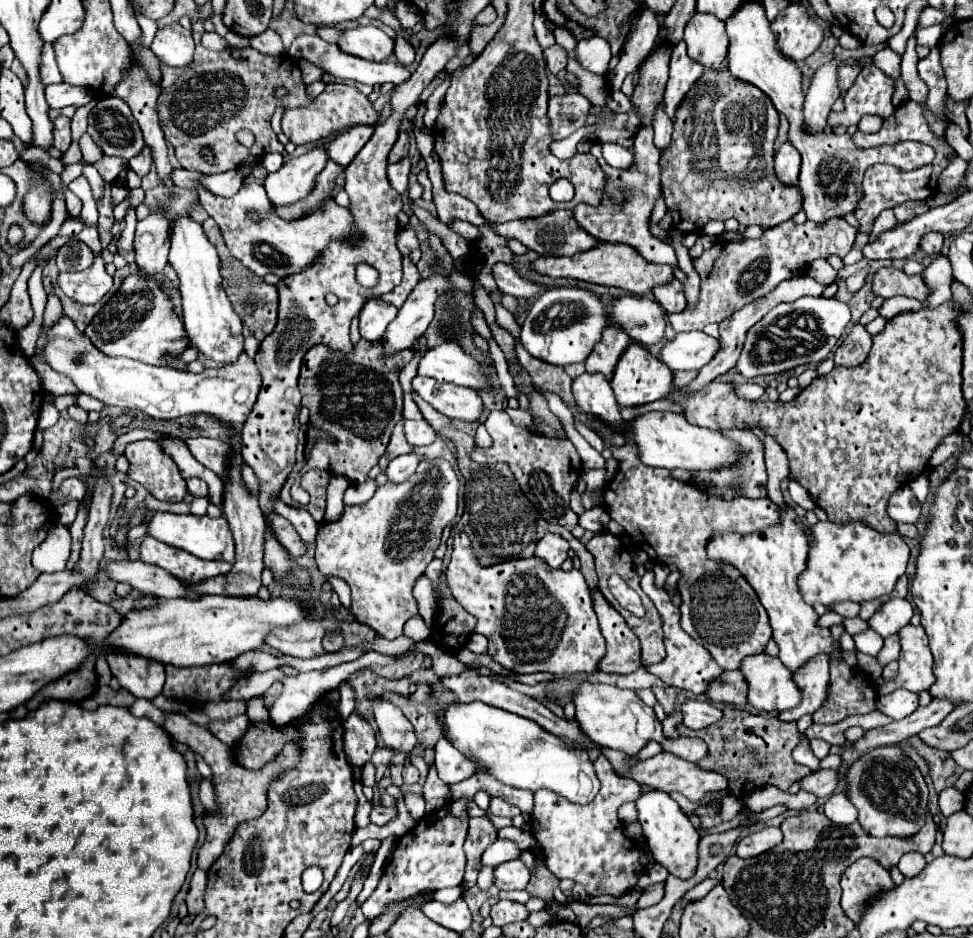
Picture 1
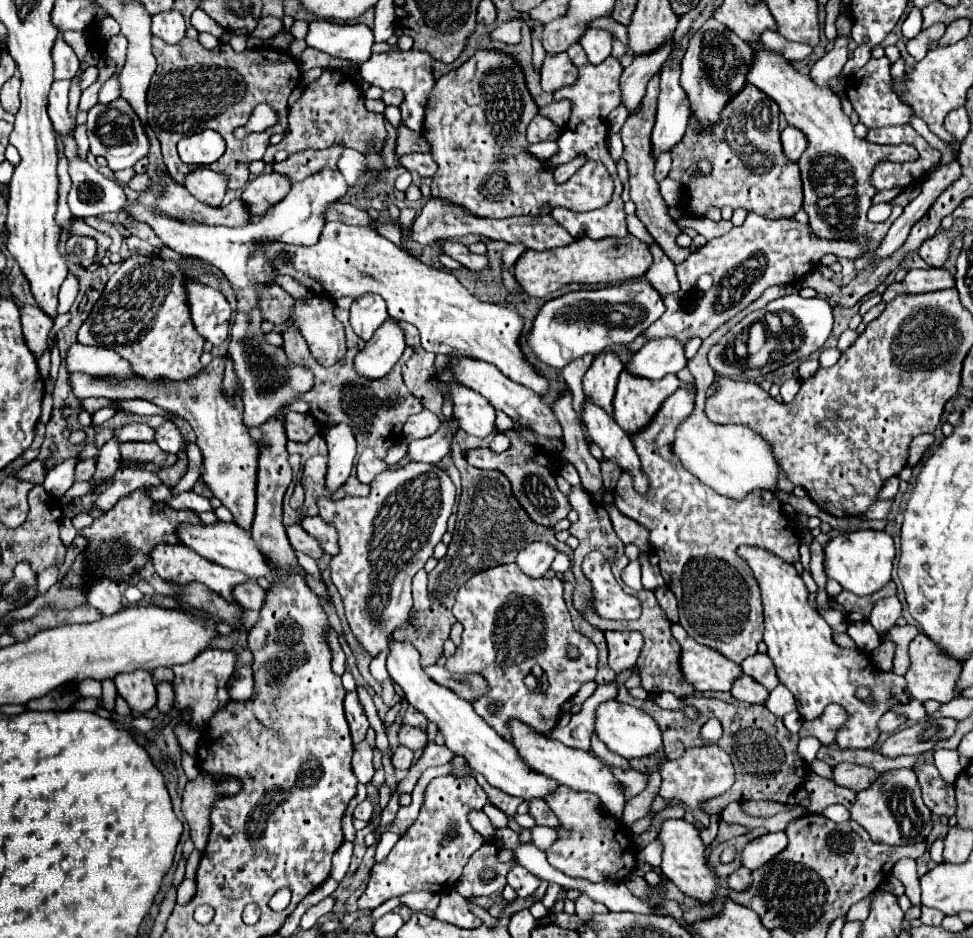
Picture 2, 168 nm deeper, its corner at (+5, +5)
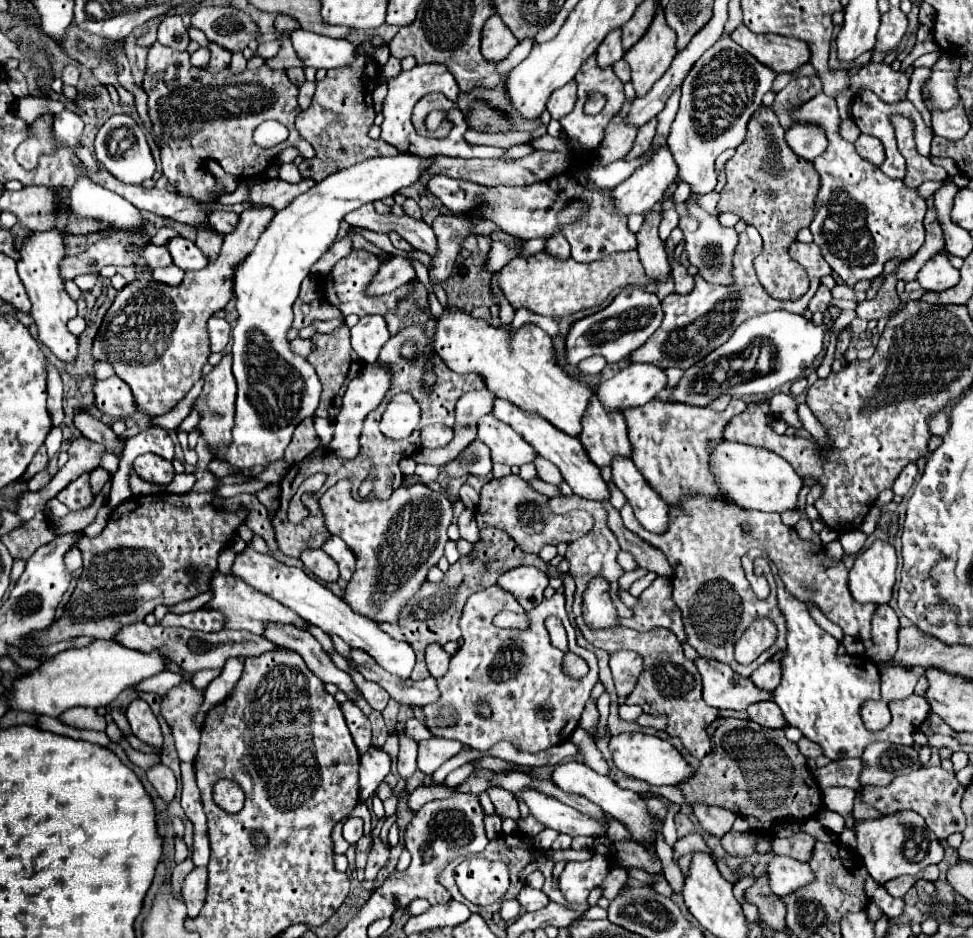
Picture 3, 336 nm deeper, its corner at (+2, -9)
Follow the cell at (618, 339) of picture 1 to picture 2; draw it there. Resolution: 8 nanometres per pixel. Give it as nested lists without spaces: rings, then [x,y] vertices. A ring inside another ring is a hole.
[[[605,353],[595,357],[593,365],[583,375],[583,391],[585,397],[597,407],[605,409],[613,415],[613,397],[619,373],[623,371],[623,363],[613,353]]]

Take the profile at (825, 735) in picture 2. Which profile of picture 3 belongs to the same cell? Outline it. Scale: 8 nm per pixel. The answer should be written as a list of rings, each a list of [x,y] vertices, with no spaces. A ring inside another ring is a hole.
[[[802,737],[802,739],[798,741],[798,747],[800,747],[802,755],[808,757],[808,759],[816,759],[816,757],[820,757],[820,755],[824,753],[824,751],[820,751],[820,745],[818,745],[818,743],[812,743],[812,741],[806,739],[806,737]]]

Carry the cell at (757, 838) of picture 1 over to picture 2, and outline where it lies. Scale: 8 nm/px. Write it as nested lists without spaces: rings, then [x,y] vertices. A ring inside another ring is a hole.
[[[767,833],[763,837],[757,837],[755,841],[751,841],[743,853],[741,853],[741,861],[747,869],[755,871],[763,865],[767,865],[773,857],[777,857],[783,849],[787,847],[787,835],[781,833]]]

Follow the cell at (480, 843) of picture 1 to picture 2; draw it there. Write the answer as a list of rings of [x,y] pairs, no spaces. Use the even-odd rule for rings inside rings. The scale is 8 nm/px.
[[[487,803],[483,811],[485,811],[485,815],[491,819],[491,823],[493,823],[497,829],[499,829],[499,827],[505,827],[505,825],[507,825],[507,815],[505,815],[505,813],[501,813],[501,811],[499,811],[495,805]]]

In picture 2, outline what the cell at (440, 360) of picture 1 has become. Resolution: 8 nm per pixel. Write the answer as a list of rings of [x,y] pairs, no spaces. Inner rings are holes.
[[[451,355],[451,363],[453,363],[455,377],[463,385],[467,385],[469,389],[481,393],[495,409],[503,411],[513,421],[519,421],[521,427],[529,427],[531,431],[535,431],[535,433],[539,433],[543,437],[563,441],[563,429],[561,429],[561,425],[559,425],[553,409],[547,403],[543,403],[543,399],[537,393],[533,393],[529,387],[523,387],[523,385],[511,381],[495,365],[489,365],[489,363],[483,363],[483,361],[473,361],[473,359],[467,359],[467,357],[459,359],[457,355]]]

